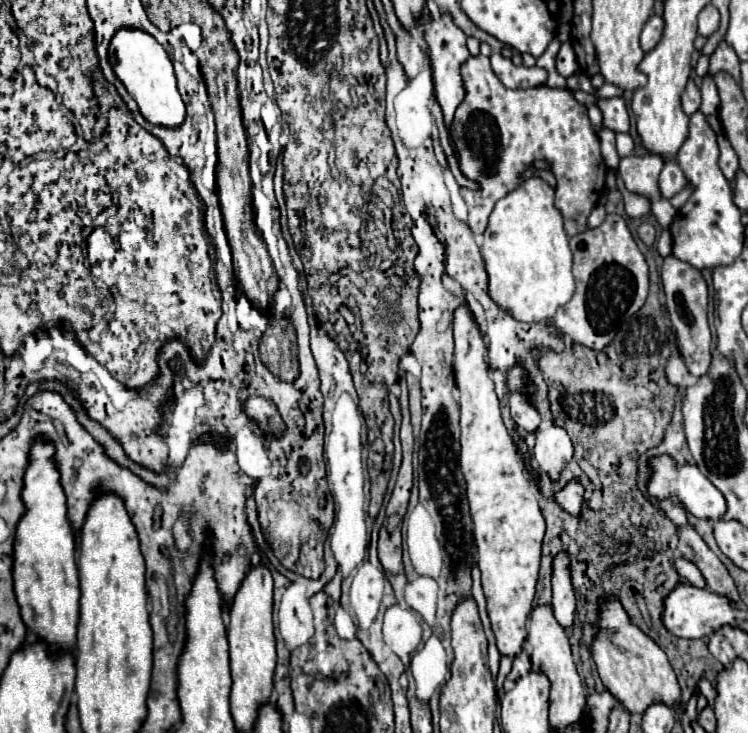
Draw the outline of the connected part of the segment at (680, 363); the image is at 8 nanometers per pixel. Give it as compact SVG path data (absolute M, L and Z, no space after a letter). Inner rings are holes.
M676 354L676 356L672 356L670 360L668 360L668 364L666 364L666 376L668 376L668 380L672 382L672 384L676 384L676 386L680 386L680 382L682 382L682 378L688 374L688 370L686 370L686 364L684 364L684 360Z

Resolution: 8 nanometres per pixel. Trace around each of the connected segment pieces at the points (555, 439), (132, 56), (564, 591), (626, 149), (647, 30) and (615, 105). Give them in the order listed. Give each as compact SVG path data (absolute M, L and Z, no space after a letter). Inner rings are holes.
M550 426L536 434L536 446L532 454L538 468L550 476L552 482L558 482L560 472L572 458L572 442L564 428Z
M122 28L114 34L110 42L110 56L112 56L112 68L116 76L126 86L128 94L136 100L140 114L150 124L166 126L166 128L182 126L182 120L186 118L186 106L176 88L176 76L172 70L172 62L166 50L162 48L162 44L158 44L150 34L142 30Z
M566 550L558 552L552 560L552 610L560 626L572 626L576 598L570 582L570 554Z
M618 132L616 134L616 150L620 156L630 156L632 154L632 148L634 148L634 142L630 138L630 134L624 134L624 132Z
M652 14L650 20L646 22L644 30L642 30L642 36L640 36L640 44L642 44L642 50L644 50L644 52L650 52L650 50L660 42L662 30L664 30L664 20L662 20L662 16Z
M598 98L596 106L600 106L604 114L604 126L616 126L616 116L628 116L626 104L622 98Z

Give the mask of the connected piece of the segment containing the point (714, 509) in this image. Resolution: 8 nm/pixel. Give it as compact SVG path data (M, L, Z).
M656 456L656 458L652 458L652 468L654 468L654 474L650 478L648 492L654 498L658 498L658 500L670 498L674 502L680 502L696 518L718 520L718 518L724 516L724 512L726 512L726 500L724 500L722 492L696 466L680 466L678 468L676 462L670 456Z

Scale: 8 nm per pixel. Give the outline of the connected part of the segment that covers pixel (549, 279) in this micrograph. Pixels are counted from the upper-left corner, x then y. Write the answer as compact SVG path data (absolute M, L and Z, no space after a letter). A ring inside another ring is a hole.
M530 178L520 188L510 192L506 198L496 202L494 212L490 214L490 224L484 232L482 258L488 274L490 298L520 322L550 322L556 310L572 298L572 252L568 246L568 236L564 232L562 216L554 208L554 190L548 186L548 182L540 178Z

